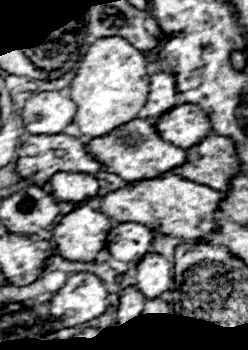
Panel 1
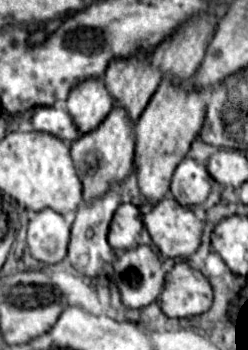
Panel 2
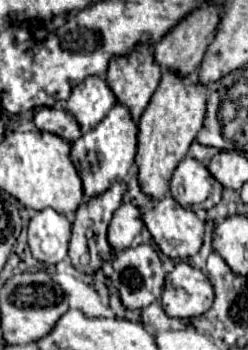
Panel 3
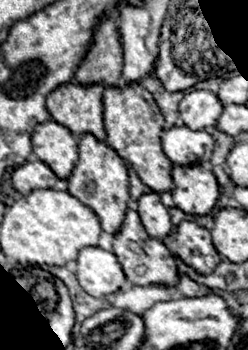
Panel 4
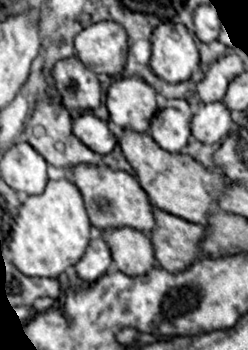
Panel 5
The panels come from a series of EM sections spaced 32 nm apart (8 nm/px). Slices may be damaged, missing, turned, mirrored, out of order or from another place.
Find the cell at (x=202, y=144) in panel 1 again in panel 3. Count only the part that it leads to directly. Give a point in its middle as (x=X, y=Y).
(x=134, y=79)

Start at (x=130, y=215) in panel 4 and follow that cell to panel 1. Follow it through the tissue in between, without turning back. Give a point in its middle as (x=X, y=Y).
(x=54, y=154)

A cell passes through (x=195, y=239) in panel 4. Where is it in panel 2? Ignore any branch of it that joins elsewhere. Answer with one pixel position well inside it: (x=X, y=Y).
(x=139, y=275)

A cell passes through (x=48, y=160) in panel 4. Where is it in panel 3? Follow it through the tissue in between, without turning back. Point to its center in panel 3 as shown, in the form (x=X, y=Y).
(x=92, y=100)

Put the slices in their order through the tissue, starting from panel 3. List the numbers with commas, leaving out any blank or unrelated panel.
3, 2, 1, 5, 4

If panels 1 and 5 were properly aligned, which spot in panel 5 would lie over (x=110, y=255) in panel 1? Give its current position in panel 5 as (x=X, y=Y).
(x=167, y=106)

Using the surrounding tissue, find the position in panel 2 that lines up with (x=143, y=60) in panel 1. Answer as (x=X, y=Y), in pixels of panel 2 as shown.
(x=15, y=133)

